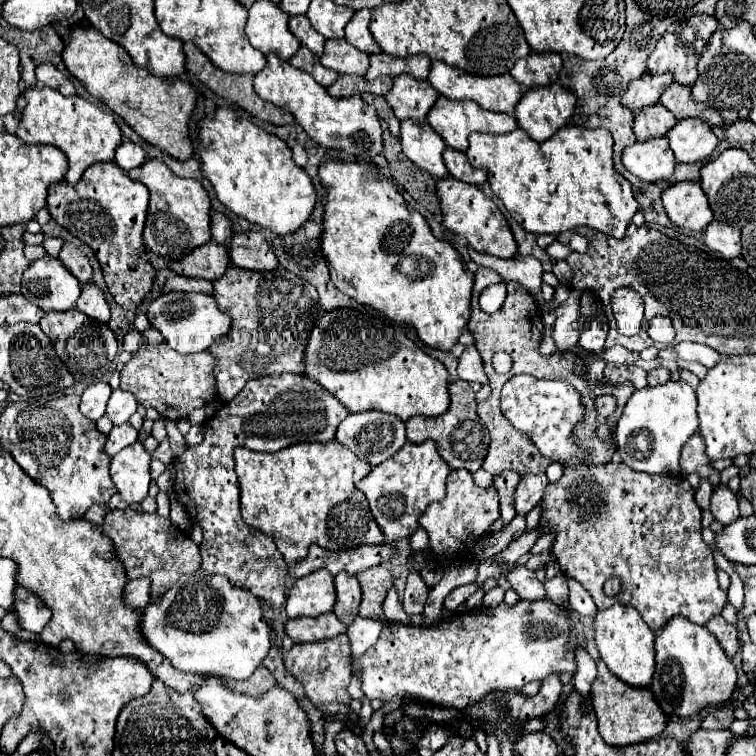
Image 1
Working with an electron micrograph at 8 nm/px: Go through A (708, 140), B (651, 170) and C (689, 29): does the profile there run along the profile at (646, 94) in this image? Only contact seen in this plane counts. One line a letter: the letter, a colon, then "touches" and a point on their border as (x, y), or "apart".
A: apart
B: apart
C: touches (661, 73)

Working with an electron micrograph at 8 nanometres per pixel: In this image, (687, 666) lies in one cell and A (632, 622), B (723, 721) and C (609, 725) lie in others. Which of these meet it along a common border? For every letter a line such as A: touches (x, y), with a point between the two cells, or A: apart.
A: touches (654, 660)
B: touches (719, 704)
C: touches (658, 702)

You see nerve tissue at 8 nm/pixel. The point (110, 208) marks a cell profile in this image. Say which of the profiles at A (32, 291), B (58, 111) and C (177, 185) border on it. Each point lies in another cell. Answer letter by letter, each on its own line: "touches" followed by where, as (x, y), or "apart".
A: apart
B: touches (86, 170)
C: touches (147, 205)

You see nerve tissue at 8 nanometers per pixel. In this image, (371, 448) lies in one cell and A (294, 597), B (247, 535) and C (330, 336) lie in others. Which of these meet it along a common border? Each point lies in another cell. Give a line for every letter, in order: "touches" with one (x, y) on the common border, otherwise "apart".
A: apart
B: touches (339, 424)
C: touches (379, 410)

